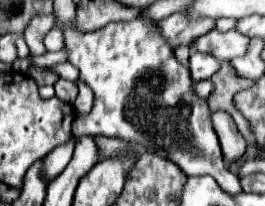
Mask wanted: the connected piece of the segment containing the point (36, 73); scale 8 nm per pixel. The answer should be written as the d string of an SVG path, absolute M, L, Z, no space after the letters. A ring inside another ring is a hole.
M33 66L29 68L27 74L39 87L43 85L54 85L59 78L47 68L37 68Z

